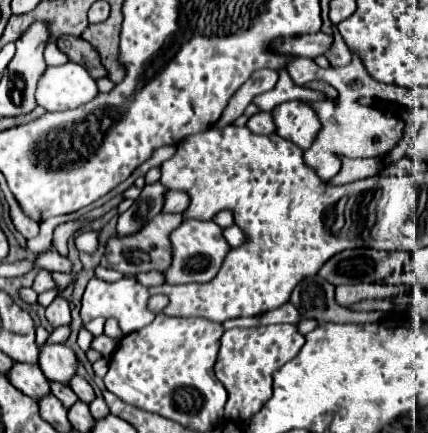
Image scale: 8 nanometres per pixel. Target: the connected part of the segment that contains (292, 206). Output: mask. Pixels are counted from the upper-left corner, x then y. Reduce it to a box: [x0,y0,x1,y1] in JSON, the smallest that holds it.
[80,100,372,336]

